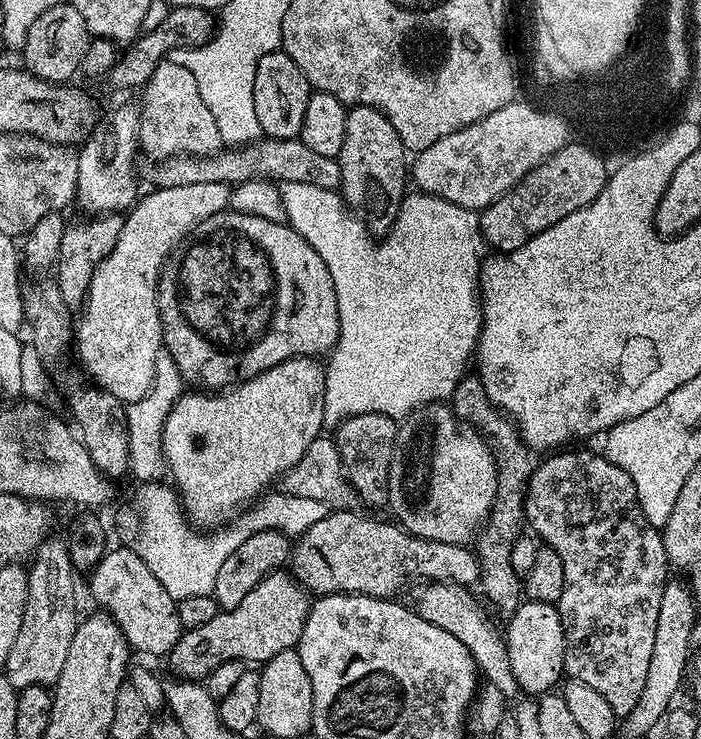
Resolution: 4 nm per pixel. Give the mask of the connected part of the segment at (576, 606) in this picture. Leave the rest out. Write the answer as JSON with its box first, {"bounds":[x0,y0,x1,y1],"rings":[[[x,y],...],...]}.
{"bounds":[524,450,670,718],"rings":[[[568,450],[557,451],[549,455],[552,456],[549,460],[541,459],[537,463],[528,479],[528,491],[524,493],[524,518],[527,527],[532,527],[531,531],[562,558],[566,586],[562,586],[558,611],[564,631],[567,679],[598,690],[611,706],[612,713],[623,718],[638,706],[642,686],[646,686],[646,674],[650,674],[654,630],[658,626],[658,610],[662,606],[662,590],[669,579],[670,565],[663,535],[646,522],[630,474],[617,464],[611,464],[603,454],[564,451]]]}

